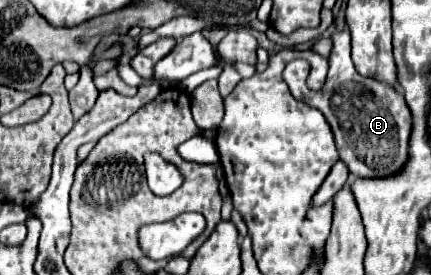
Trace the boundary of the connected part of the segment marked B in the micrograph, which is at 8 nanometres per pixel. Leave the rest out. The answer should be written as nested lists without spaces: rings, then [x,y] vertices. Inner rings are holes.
[[[348,30],[332,36],[330,72],[322,90],[314,92],[306,86],[306,76],[310,72],[308,62],[294,60],[284,70],[284,80],[292,96],[308,106],[316,106],[332,126],[340,160],[348,166],[352,176],[358,178],[388,178],[398,174],[408,162],[408,146],[412,132],[412,114],[406,106],[402,92],[392,90],[392,86],[382,86],[382,82],[372,82],[356,72],[350,58],[350,34]]]

